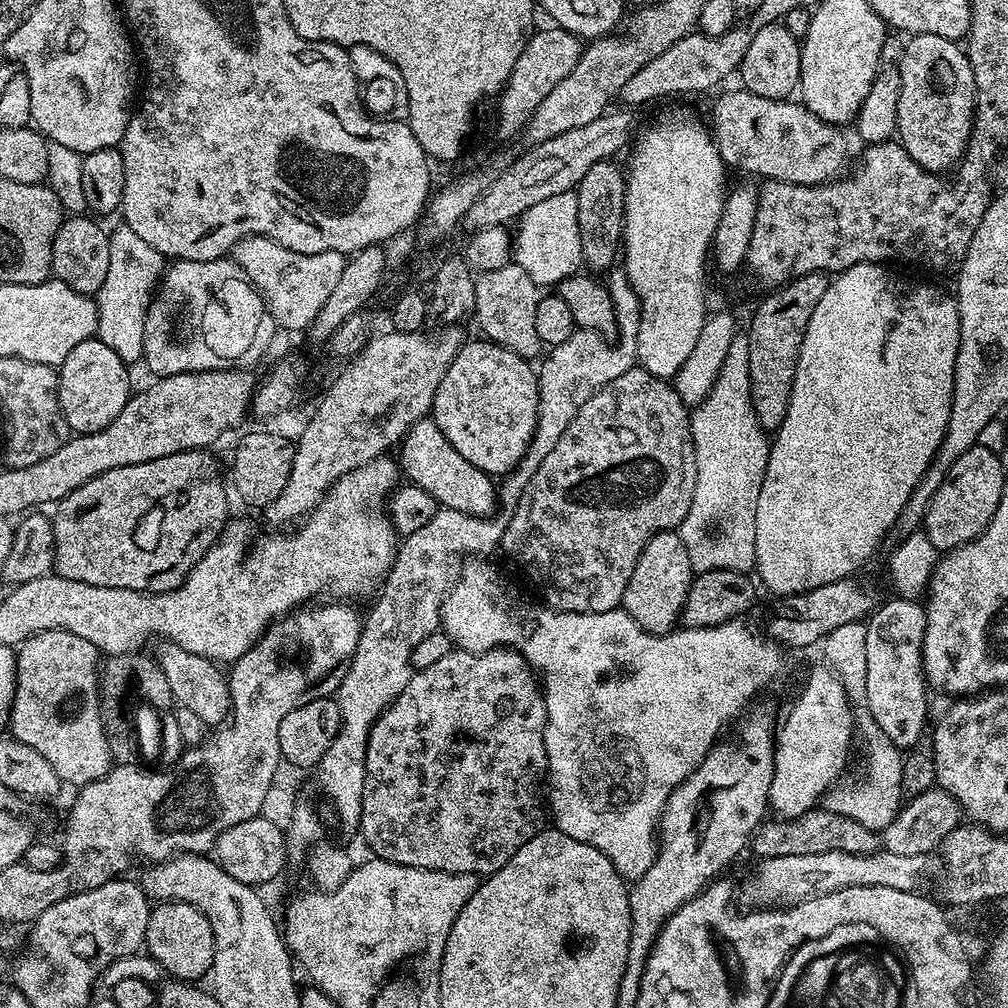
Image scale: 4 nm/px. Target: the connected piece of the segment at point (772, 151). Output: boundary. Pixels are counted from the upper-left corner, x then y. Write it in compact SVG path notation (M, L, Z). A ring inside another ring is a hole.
M737 90L737 92L724 92L712 104L712 124L710 123L710 131L713 140L715 140L720 156L724 159L725 165L729 169L741 168L744 172L753 172L759 178L769 178L772 180L782 180L791 184L827 184L839 177L845 171L844 167L848 164L848 140L843 136L841 129L834 124L828 124L822 118L818 118L803 103L795 102L792 104L791 99L771 100L770 98L762 98L753 92L745 92Z

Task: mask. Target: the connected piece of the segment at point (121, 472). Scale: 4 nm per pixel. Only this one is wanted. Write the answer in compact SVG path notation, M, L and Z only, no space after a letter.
M195 448L189 452L170 454L166 458L154 458L154 462L138 462L130 466L118 466L114 470L106 470L90 482L78 486L69 496L55 505L56 513L51 513L52 529L54 530L54 554L52 563L55 575L62 578L70 578L74 582L86 582L90 586L110 586L122 590L134 590L135 592L169 592L178 586L194 570L196 563L210 550L210 546L216 544L216 540L224 532L224 525L230 519L228 513L228 492L220 481L220 472L216 469L216 460L211 451Z

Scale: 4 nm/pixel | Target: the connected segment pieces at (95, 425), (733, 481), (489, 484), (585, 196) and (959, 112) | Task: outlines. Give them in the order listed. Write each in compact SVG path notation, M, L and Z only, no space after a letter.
M99 338L78 342L78 346L70 350L63 364L59 365L58 375L62 414L73 433L97 432L110 426L110 422L122 414L122 406L126 406L133 391L132 384L128 381L128 372L129 365Z
M736 334L730 342L725 361L715 377L713 386L700 404L690 412L692 441L696 447L696 485L690 510L679 521L678 531L690 554L693 573L710 570L734 570L751 573L756 567L754 550L754 518L758 506L758 494L766 478L768 465L769 433L758 422L750 394L750 362L748 361L748 337Z
M431 418L419 420L400 441L398 451L400 451L398 463L401 473L411 483L417 484L422 490L426 490L426 494L434 497L439 507L458 510L462 514L470 514L471 516L491 517L497 511L497 481L489 476L487 472L478 470L478 466L474 466L474 462L466 462L466 458L462 458L462 454L458 454L458 450L454 450L454 446L450 446L450 442L446 442L446 434L442 434L442 430L438 430L435 420Z
M603 160L602 162L596 162L594 165L590 166L590 169L587 170L586 174L583 175L583 178L580 179L577 187L575 189L576 201L578 202L578 226L579 233L582 237L582 256L585 266L585 269L592 274L601 274L607 273L615 264L613 264L615 258L617 261L619 252L620 252L620 243L623 237L623 225L624 225L624 200L625 200L625 186L627 184L627 177L625 171L620 167L620 169L615 165L616 162L612 160Z
M918 34L907 42L909 44L905 48L903 45L898 56L902 94L898 94L896 136L906 154L910 154L918 166L927 172L944 174L947 168L955 169L963 160L968 140L972 137L972 115L976 109L974 70L968 61L967 51L957 41L938 38L938 34Z

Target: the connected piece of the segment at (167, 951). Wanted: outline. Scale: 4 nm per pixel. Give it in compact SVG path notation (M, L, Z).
M173 900L157 903L148 913L144 948L173 981L200 982L212 971L214 934L210 922L206 922L206 914L189 904Z

